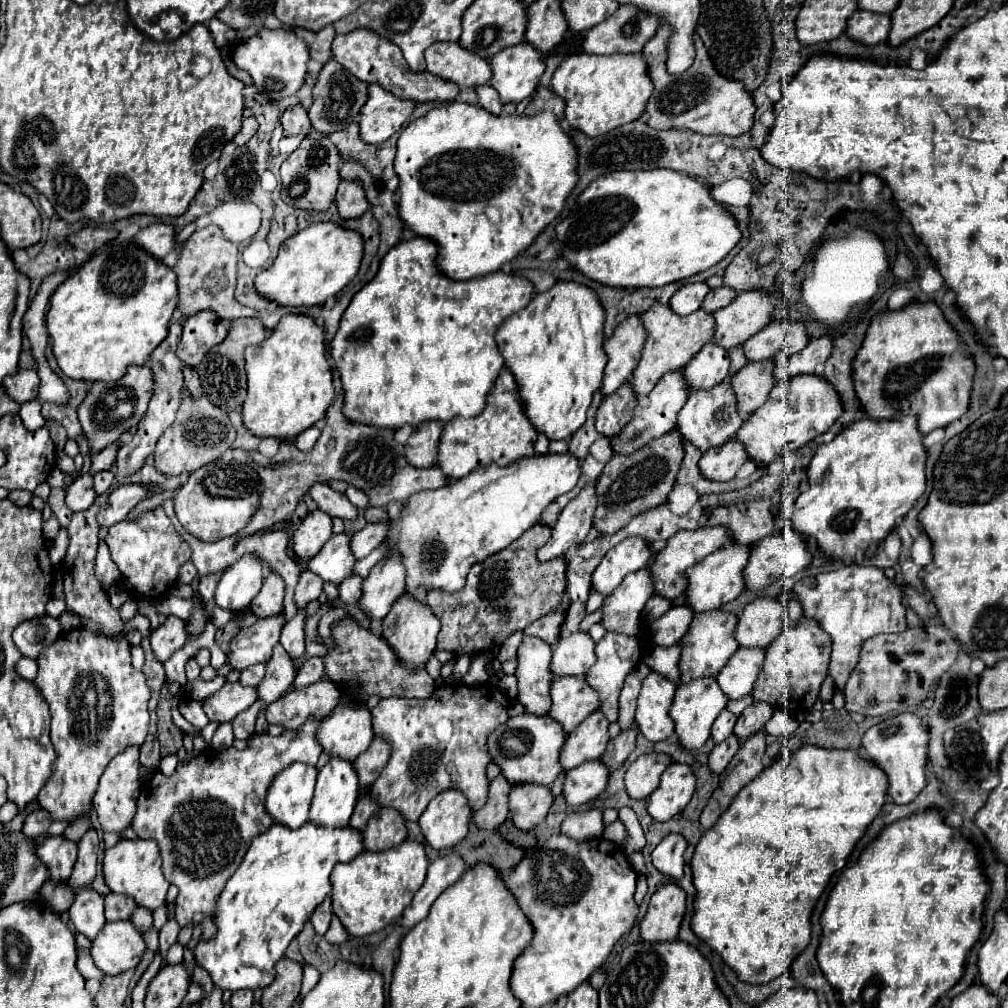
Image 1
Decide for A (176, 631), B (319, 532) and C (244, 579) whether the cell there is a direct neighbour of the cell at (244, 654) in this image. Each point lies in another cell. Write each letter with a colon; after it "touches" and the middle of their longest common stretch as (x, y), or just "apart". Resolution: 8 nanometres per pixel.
A: apart
B: apart
C: apart

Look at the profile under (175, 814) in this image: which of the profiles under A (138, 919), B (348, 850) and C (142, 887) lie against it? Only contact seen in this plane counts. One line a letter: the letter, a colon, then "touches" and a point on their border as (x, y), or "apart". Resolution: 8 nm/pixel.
A: apart
B: touches (237, 867)
C: touches (159, 855)

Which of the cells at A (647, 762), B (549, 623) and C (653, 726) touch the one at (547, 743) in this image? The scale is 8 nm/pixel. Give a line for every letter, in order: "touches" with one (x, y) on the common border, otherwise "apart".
A: apart
B: apart
C: apart

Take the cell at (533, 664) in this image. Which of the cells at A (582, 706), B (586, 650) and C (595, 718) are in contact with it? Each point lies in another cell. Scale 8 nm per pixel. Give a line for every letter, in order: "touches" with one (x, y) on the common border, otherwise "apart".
A: touches (550, 697)
B: touches (550, 663)
C: apart

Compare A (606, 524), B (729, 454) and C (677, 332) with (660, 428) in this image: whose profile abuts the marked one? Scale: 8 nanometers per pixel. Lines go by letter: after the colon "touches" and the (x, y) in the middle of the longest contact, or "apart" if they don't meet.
A: touches (645, 444)
B: apart
C: touches (662, 377)

